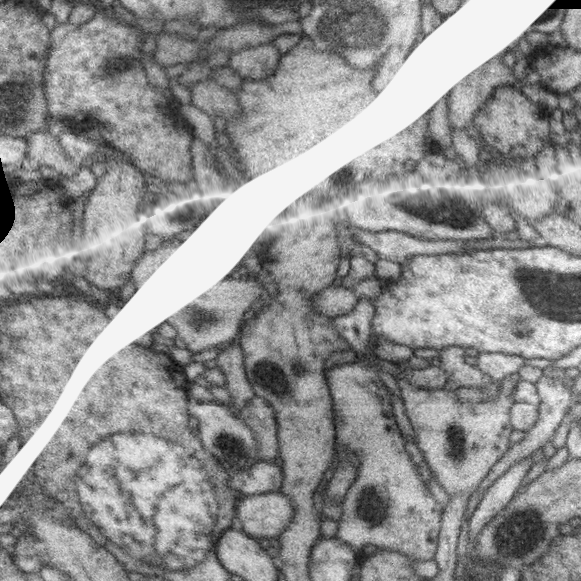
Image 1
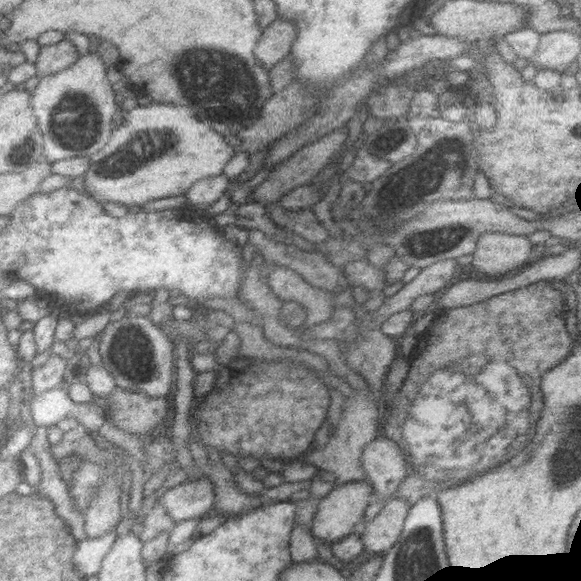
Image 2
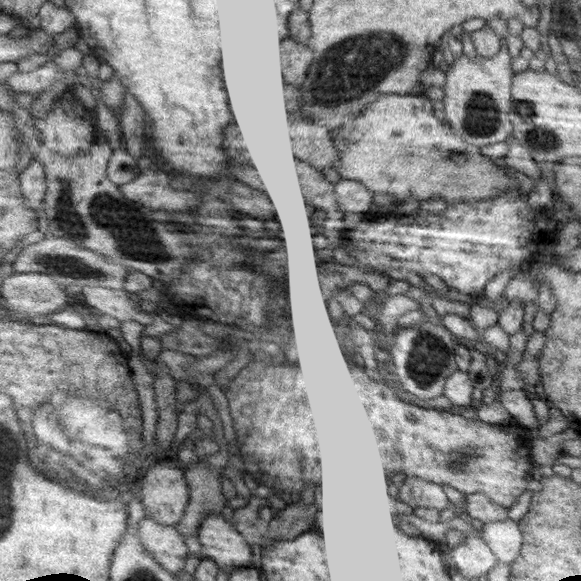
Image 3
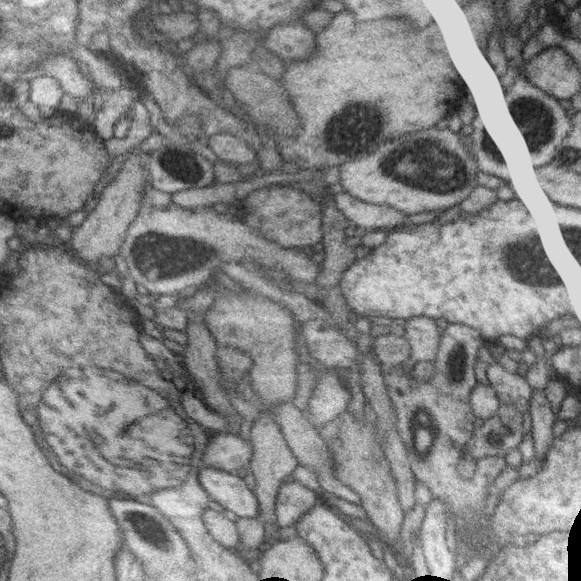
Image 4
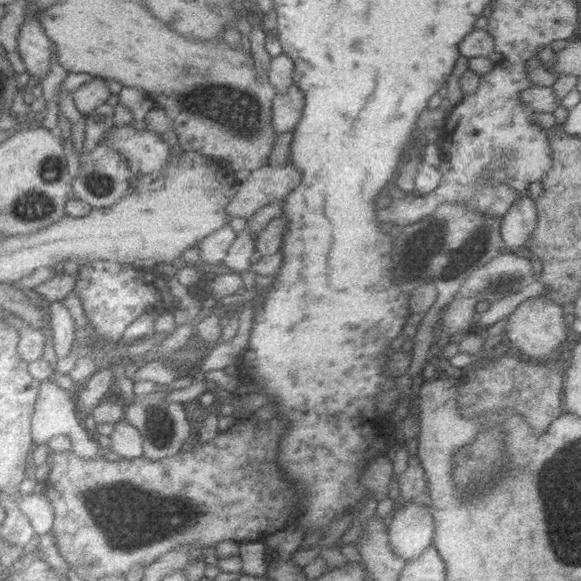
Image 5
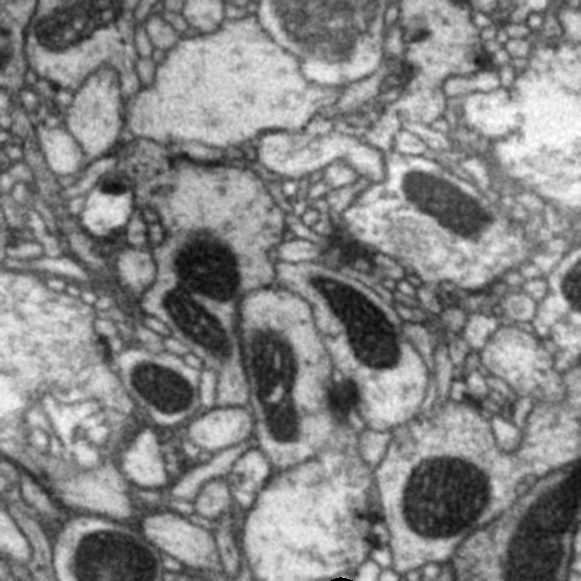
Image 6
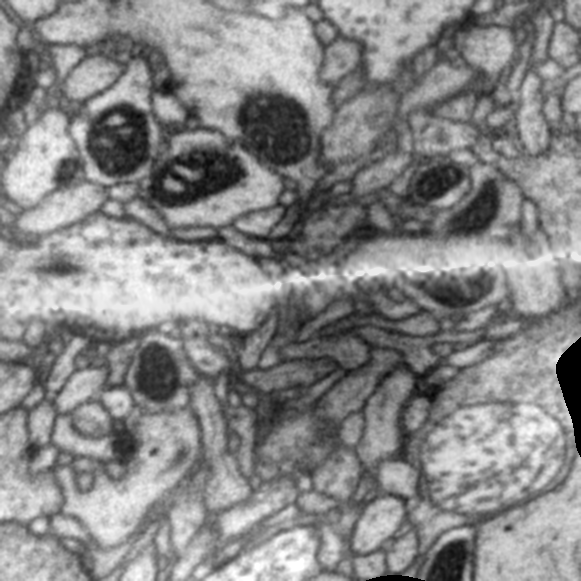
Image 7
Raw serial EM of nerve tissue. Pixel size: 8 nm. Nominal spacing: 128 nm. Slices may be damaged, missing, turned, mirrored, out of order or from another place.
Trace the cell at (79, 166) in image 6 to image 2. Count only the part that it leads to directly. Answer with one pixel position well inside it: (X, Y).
(557, 50)

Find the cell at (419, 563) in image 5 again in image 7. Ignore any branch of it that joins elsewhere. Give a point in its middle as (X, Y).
(404, 551)

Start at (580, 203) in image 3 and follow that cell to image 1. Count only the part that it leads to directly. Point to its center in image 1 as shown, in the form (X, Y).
(561, 234)

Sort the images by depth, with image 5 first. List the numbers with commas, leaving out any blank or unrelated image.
5, 3, 2, 7, 4, 1, 6

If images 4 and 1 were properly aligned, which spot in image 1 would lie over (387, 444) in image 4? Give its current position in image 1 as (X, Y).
(422, 485)

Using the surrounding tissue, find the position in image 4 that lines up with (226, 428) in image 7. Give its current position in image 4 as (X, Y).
(380, 417)

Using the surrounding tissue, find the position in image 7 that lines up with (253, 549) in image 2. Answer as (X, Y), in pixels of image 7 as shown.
(279, 577)

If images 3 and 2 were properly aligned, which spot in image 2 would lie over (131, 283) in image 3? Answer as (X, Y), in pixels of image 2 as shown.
(407, 259)

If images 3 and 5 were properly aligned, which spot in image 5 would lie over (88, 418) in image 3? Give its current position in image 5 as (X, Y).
(479, 449)

